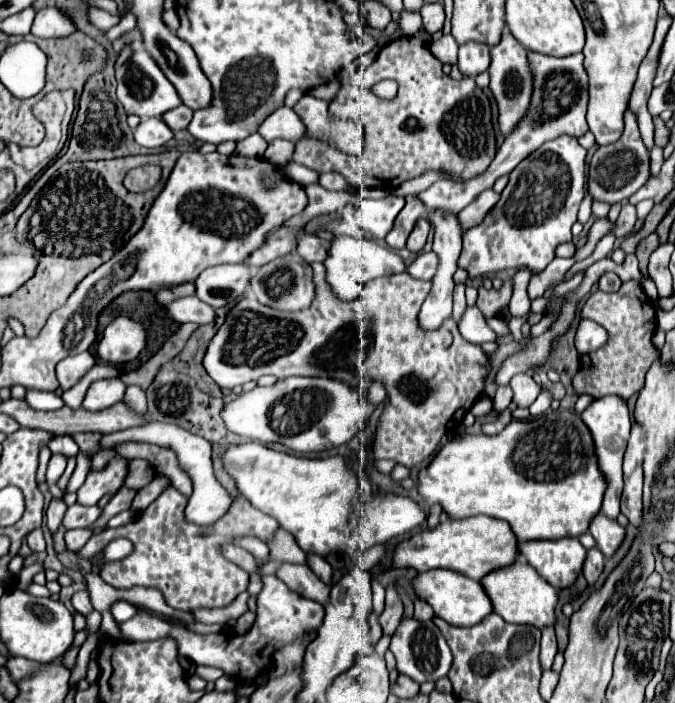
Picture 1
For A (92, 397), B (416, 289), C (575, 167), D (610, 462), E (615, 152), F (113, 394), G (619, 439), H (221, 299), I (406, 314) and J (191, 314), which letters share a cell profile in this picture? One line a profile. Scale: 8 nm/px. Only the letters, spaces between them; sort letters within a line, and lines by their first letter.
A F
B I
C
D G
E
H
J

